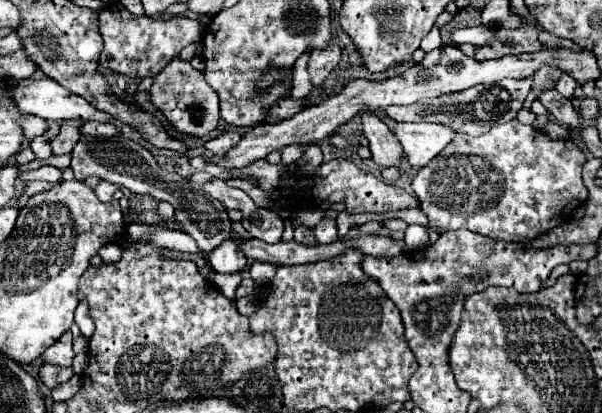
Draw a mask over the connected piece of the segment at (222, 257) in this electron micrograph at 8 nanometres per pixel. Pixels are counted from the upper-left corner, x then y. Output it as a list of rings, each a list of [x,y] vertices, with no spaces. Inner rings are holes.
[[[227,239],[209,253],[209,263],[217,273],[237,273],[245,269],[247,259],[239,249],[239,243]]]

